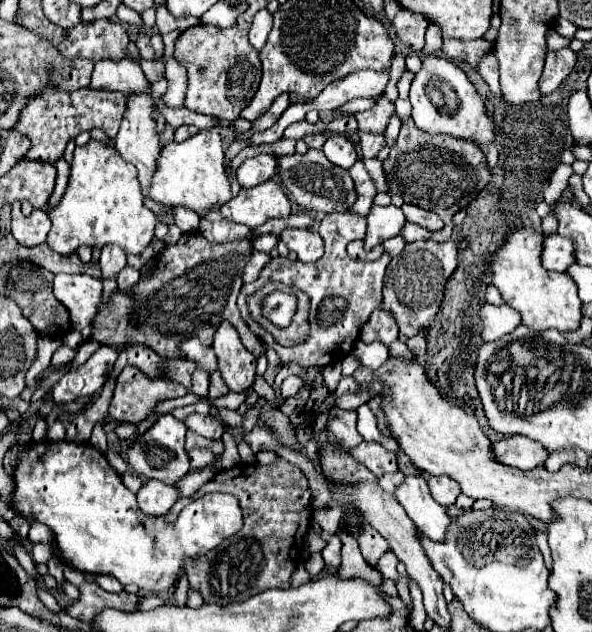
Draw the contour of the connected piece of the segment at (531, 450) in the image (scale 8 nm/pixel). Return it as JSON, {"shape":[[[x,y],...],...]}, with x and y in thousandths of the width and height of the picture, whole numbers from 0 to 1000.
{"shape":[[[887,688],[850,691],[829,704],[829,714],[836,729],[873,742],[904,742],[924,726],[924,710],[917,710],[917,704],[900,695],[890,695]]]}

